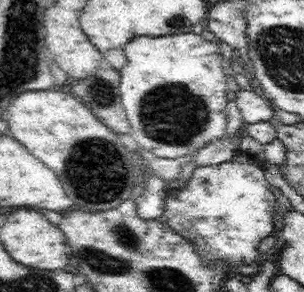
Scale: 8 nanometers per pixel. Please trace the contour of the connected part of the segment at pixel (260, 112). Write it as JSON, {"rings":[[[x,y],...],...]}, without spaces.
{"rings":[[[240,89],[234,98],[243,125],[269,122],[273,116],[271,102],[258,90]]]}

